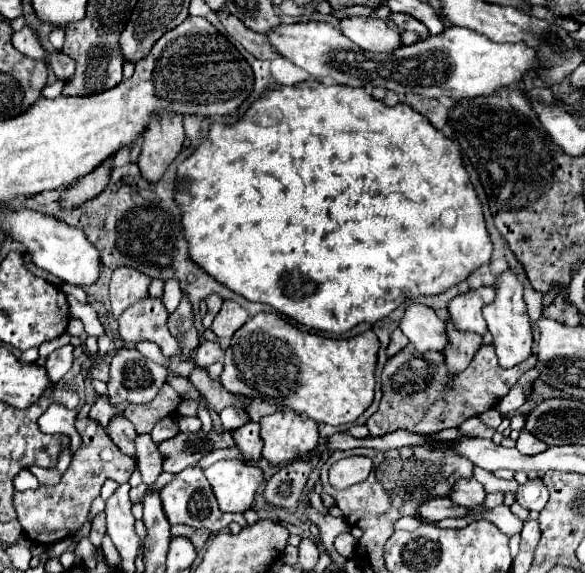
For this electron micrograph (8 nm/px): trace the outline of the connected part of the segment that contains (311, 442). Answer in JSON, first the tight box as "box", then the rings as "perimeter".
{"box":[261,411,319,465],"perimeter":[[[275,411],[271,415],[265,415],[261,421],[261,439],[265,443],[263,447],[263,457],[273,463],[273,465],[285,465],[299,455],[307,455],[307,451],[313,451],[319,445],[319,433],[317,433],[317,423],[309,417],[303,417],[293,411]]]}

